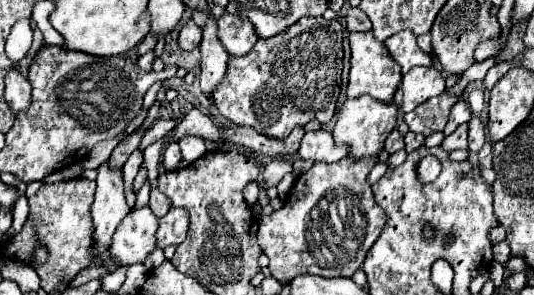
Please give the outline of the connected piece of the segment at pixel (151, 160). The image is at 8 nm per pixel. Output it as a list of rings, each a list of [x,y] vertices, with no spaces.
[[[162,139],[162,141],[158,141],[158,143],[152,143],[152,145],[148,145],[148,147],[144,149],[144,167],[148,169],[148,181],[150,181],[149,203],[158,203],[159,198],[162,196],[157,186],[160,173],[160,163],[158,163],[158,159],[160,159],[160,149],[162,149],[164,141],[166,141],[166,139]]]

